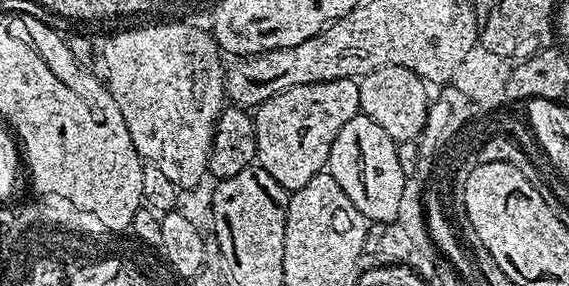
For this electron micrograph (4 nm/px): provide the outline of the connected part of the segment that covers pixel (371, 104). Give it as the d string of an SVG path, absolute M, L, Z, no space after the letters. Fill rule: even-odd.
M381 66L379 69L373 70L371 73L362 76L358 80L358 83L360 85L360 107L361 107L362 114L371 117L371 119L374 120L375 123L379 125L379 127L383 129L383 131L387 133L387 135L391 137L393 141L396 143L408 143L408 142L414 142L415 140L418 140L418 138L421 136L421 133L424 129L424 125L426 124L426 117L428 115L429 106L431 102L431 95L428 95L427 93L427 89L429 89L429 87L428 84L426 83L426 80L421 78L420 75L414 73L413 70L407 69L406 66Z

